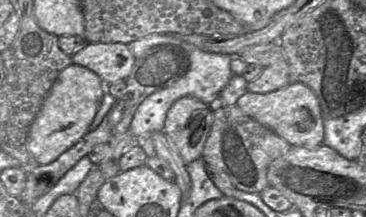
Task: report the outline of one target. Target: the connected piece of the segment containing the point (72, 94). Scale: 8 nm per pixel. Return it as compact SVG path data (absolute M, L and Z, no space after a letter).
M71 64L60 72L27 136L27 148L39 165L55 161L89 131L105 93L105 87L98 75L85 67Z

